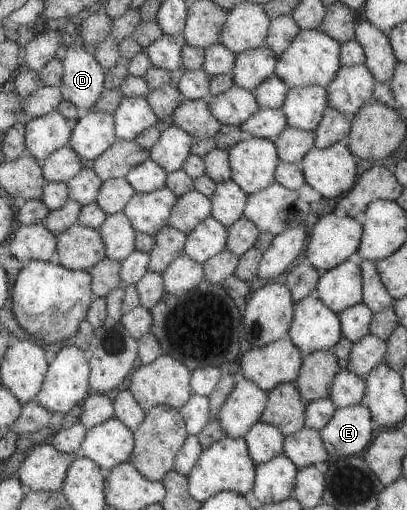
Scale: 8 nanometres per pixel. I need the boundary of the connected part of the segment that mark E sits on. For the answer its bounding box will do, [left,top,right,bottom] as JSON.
[319,404,374,461]

